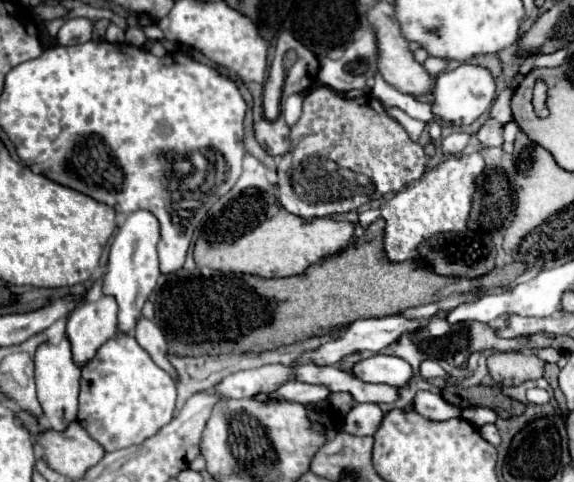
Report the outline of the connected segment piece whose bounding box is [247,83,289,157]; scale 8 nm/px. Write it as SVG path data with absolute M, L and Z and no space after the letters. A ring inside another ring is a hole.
M249 83L247 87L253 93L253 125L259 145L273 157L285 155L289 151L289 125L285 119L267 121L261 111L261 85Z

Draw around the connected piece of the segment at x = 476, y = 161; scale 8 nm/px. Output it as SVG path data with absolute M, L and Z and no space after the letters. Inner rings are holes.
M479 153L473 155L451 155L449 159L441 161L435 169L429 169L423 173L421 179L411 181L405 185L405 189L397 191L393 195L393 199L385 201L381 207L377 209L367 209L363 213L359 213L359 225L363 229L367 229L373 221L383 219L385 227L383 227L383 251L385 257L391 263L401 263L411 259L411 251L415 251L415 247L419 247L419 243L423 243L423 239L427 239L427 235L435 235L439 231L463 231L467 227L467 219L469 219L469 211L473 205L473 195L477 191L477 179L485 173L485 161Z

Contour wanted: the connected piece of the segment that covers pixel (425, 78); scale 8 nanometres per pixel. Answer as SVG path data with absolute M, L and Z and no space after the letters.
M377 1L375 5L371 5L367 9L367 21L369 27L375 31L375 39L377 39L377 67L379 73L383 75L383 79L393 85L395 89L403 91L403 93L411 93L427 103L431 103L431 77L429 73L423 69L423 65L419 65L413 59L413 53L407 49L407 41L403 39L403 35L399 35L399 23L395 23L395 15L393 15L393 7L387 1Z

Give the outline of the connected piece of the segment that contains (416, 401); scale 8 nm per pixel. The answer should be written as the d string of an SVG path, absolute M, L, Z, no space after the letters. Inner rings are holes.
M417 391L411 405L415 413L423 415L429 421L447 421L461 415L459 407L447 403L441 395L431 393L431 391Z

